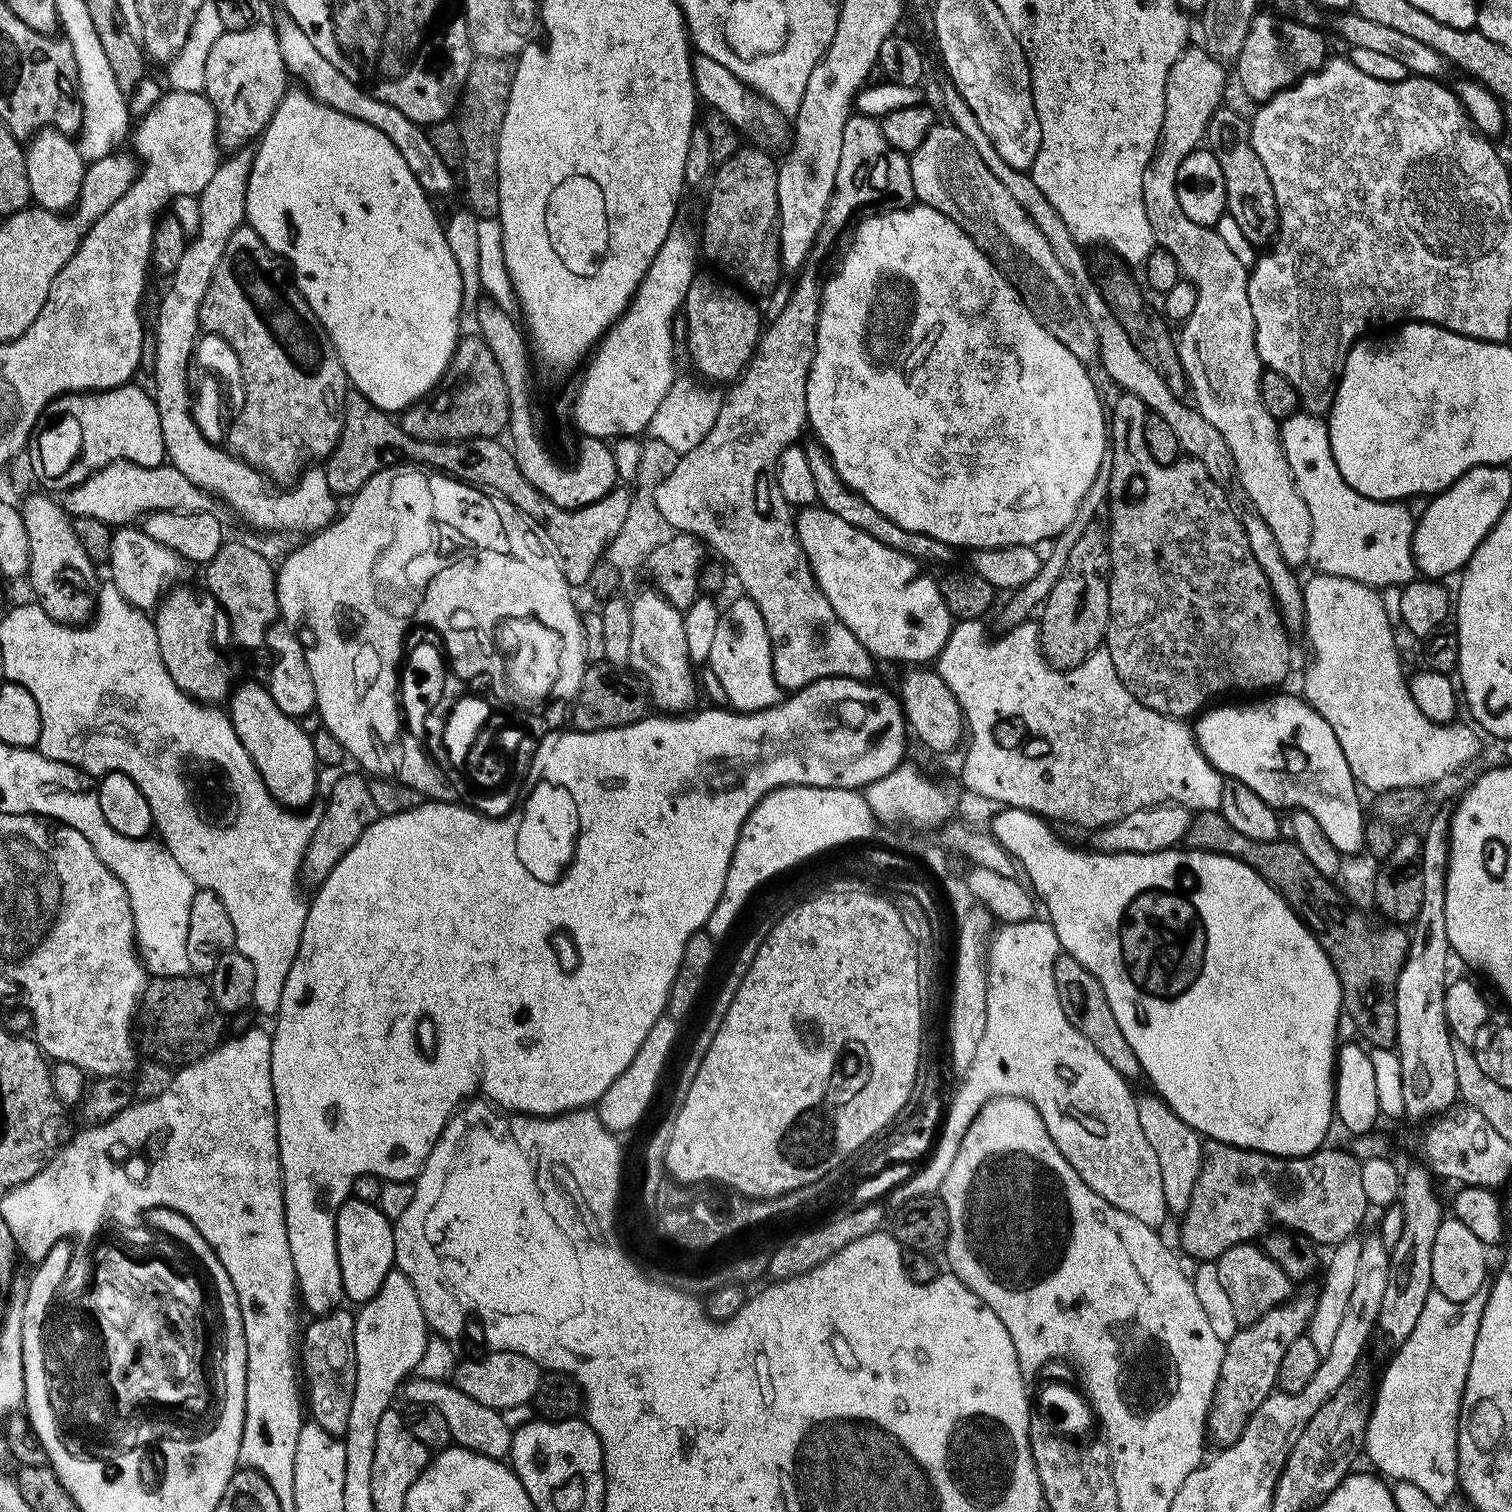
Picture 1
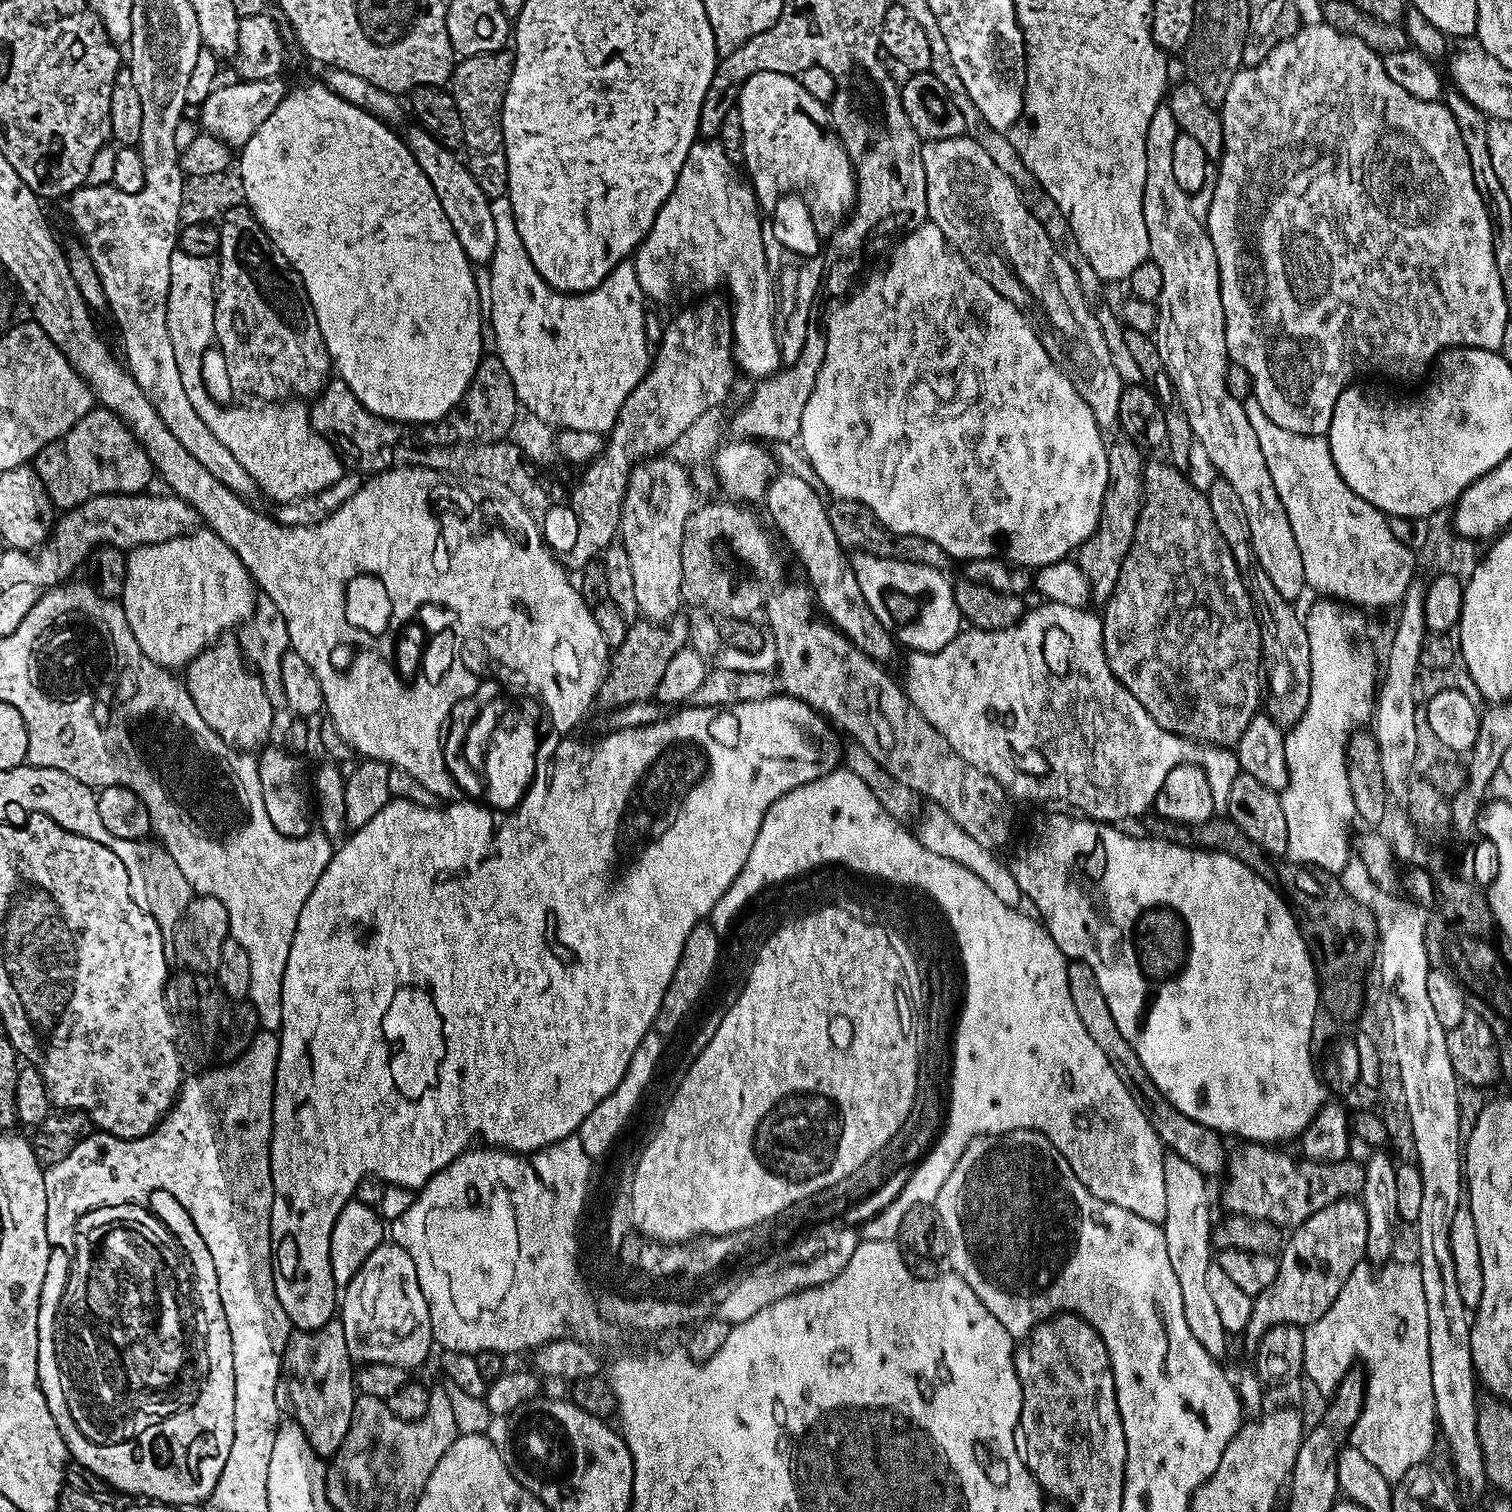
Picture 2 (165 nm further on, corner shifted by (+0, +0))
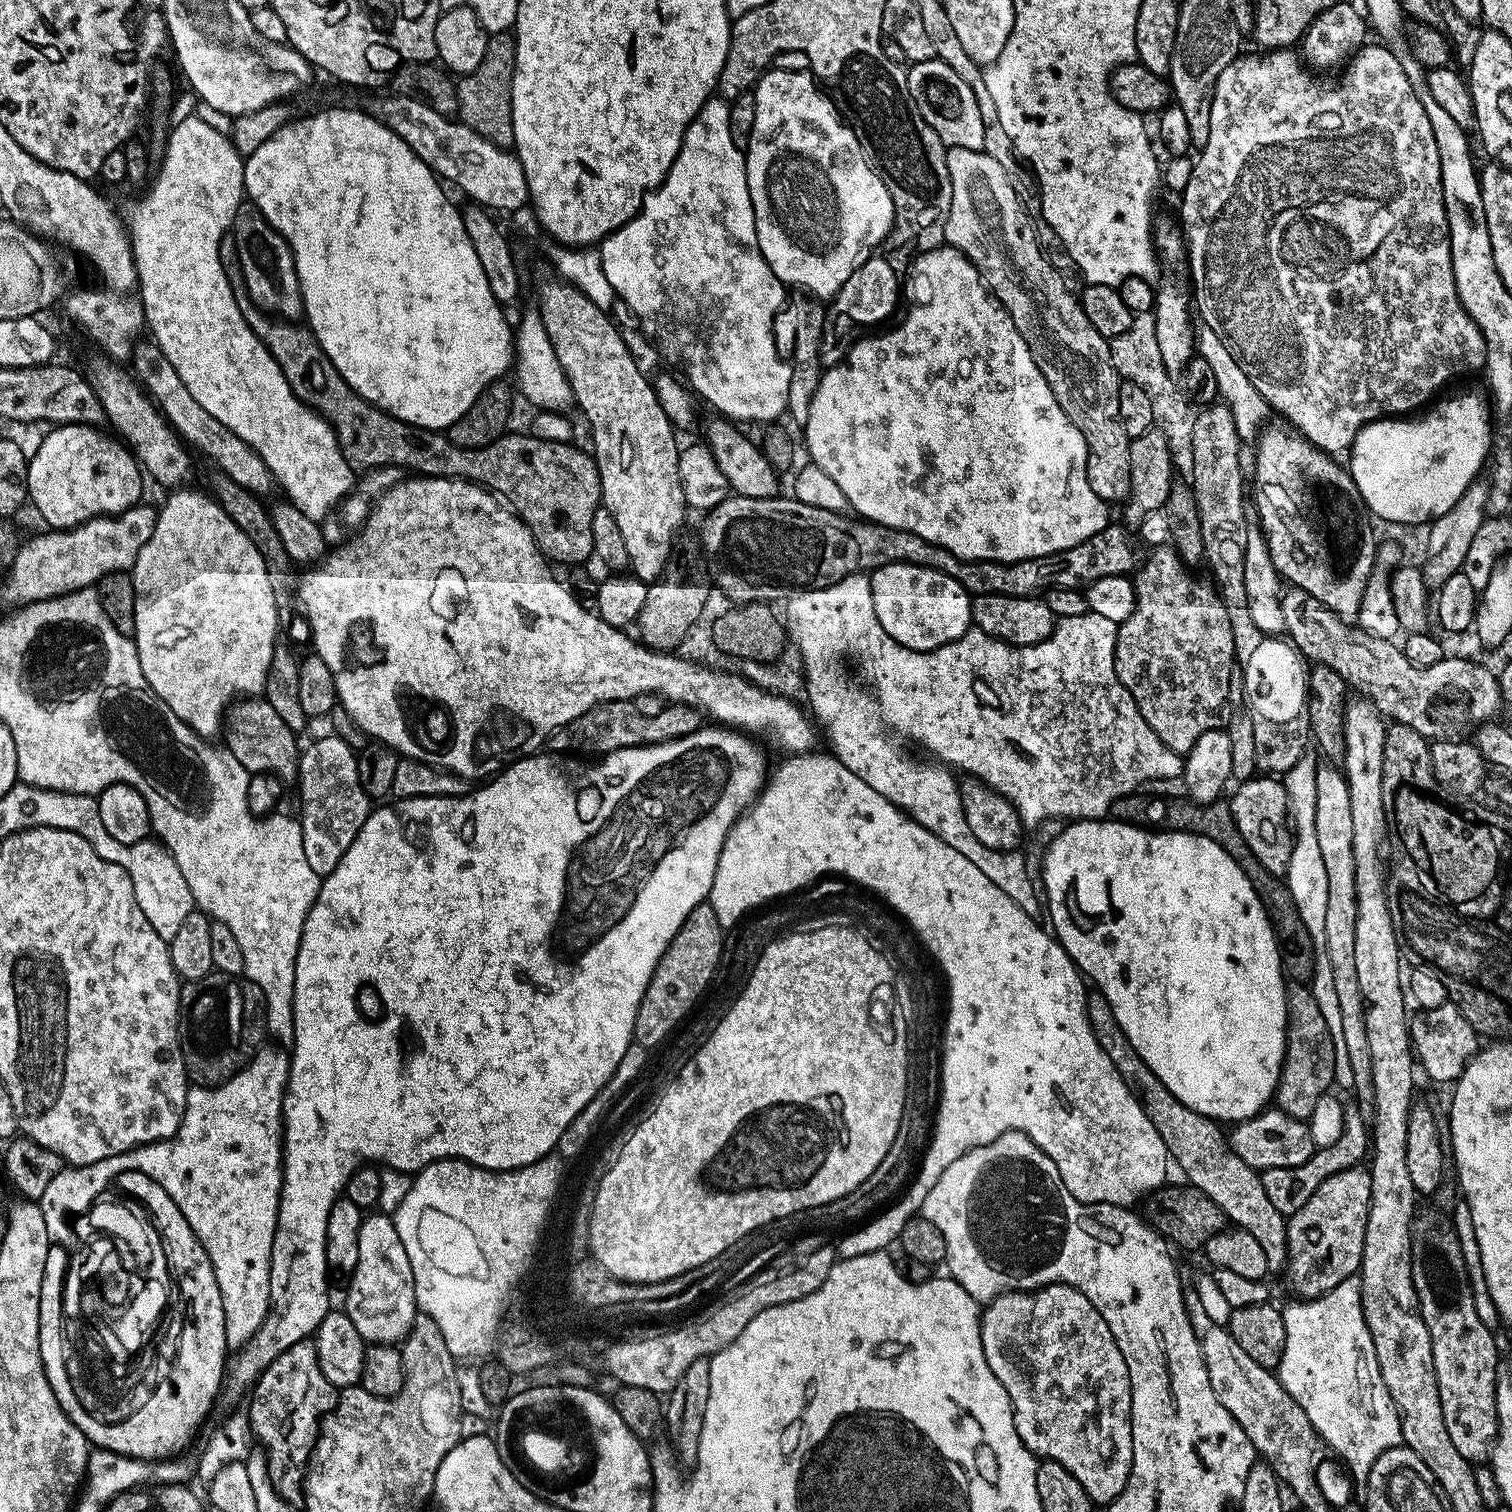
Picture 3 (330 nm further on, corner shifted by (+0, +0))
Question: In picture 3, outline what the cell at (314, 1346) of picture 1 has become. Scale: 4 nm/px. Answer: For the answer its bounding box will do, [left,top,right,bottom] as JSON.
[246,1339,338,1505]

